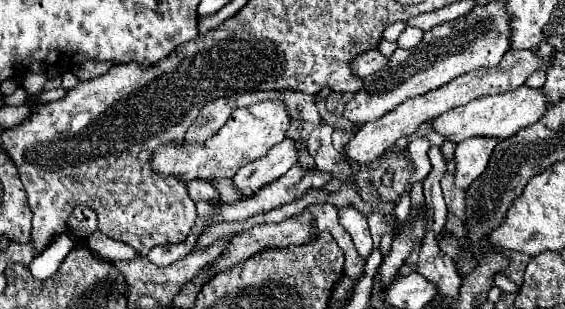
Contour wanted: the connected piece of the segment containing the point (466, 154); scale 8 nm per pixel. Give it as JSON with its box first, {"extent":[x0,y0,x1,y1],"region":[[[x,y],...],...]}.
{"extent":[455,138,499,188],"region":[[[467,138],[457,144],[455,148],[455,188],[467,188],[471,180],[479,178],[483,174],[483,168],[487,168],[487,160],[499,140],[491,138]]]}

